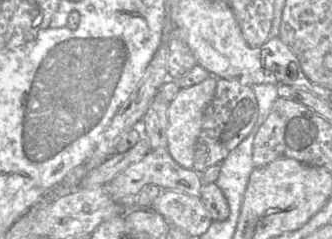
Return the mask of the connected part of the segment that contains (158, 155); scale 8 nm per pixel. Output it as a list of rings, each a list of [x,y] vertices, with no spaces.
[[[167,148],[151,150],[142,160],[130,165],[114,179],[103,185],[110,198],[123,207],[134,207],[134,196],[145,185],[157,185],[161,190],[172,190],[200,197],[203,186],[199,173],[193,169],[185,169],[174,161]]]

